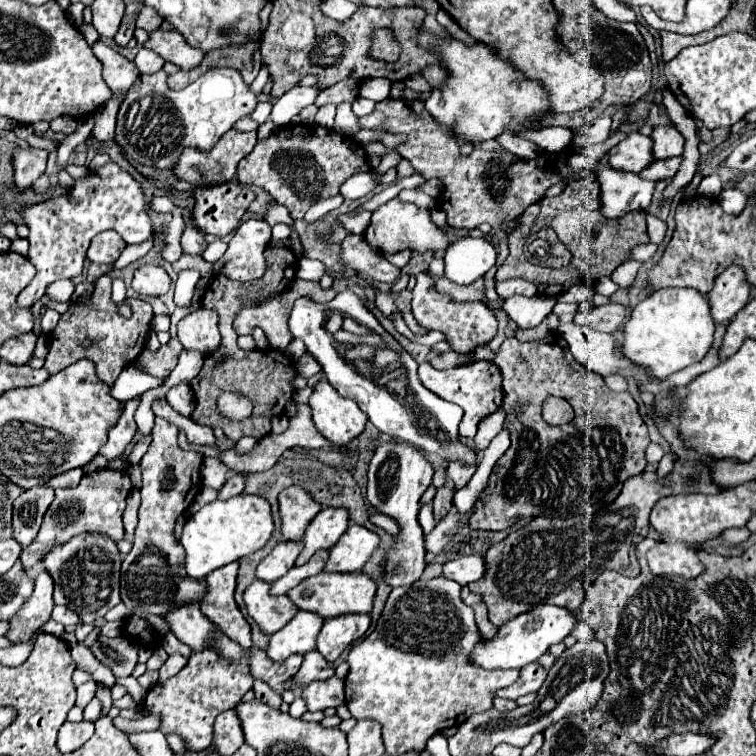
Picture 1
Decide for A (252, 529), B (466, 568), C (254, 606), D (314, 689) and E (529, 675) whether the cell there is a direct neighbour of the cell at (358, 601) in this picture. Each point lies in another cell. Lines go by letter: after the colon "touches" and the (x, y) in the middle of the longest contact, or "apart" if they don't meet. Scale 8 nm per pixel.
A: apart
B: apart
C: touches (293, 601)
D: apart
E: apart

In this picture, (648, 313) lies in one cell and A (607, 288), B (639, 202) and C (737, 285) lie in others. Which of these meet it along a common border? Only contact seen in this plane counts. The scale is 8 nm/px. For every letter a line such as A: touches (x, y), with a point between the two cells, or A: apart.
A: apart
B: apart
C: touches (710, 311)

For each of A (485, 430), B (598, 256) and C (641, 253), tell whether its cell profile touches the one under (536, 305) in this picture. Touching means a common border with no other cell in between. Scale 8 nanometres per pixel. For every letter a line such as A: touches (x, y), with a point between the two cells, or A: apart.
A: apart
B: touches (547, 295)
C: apart

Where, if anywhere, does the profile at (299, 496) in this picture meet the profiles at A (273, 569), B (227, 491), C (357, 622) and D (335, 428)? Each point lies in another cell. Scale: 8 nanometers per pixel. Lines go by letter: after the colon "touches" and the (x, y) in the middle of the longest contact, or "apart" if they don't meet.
A: touches (292, 540)
B: apart
C: apart
D: apart

